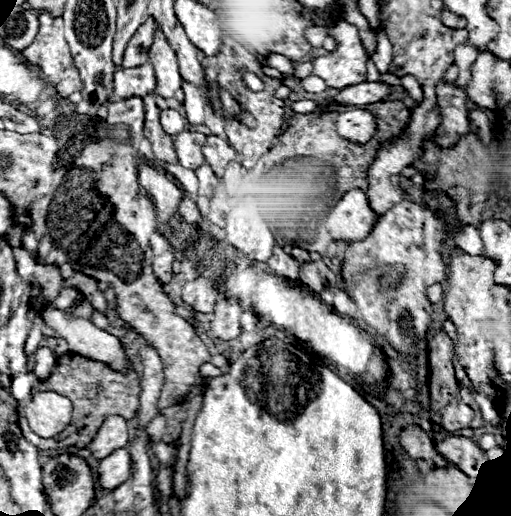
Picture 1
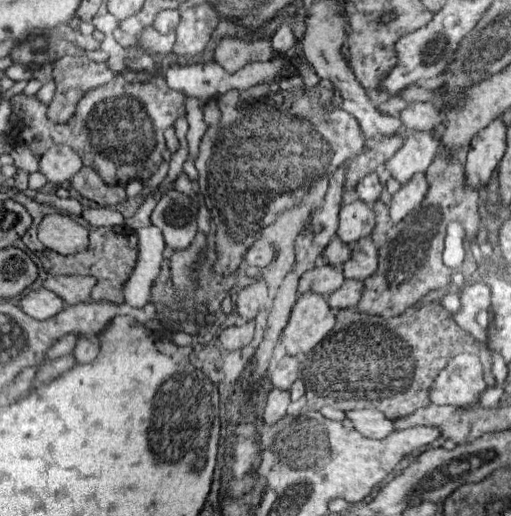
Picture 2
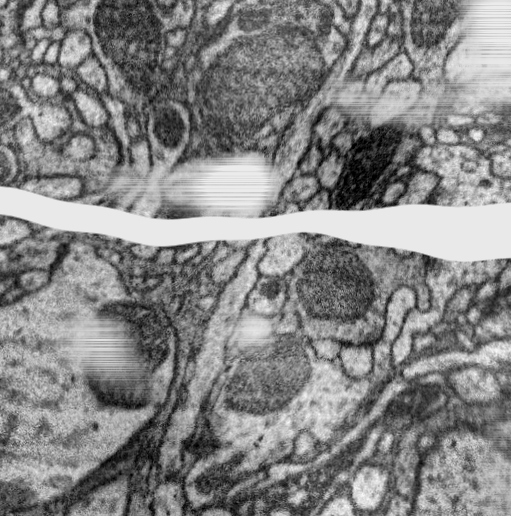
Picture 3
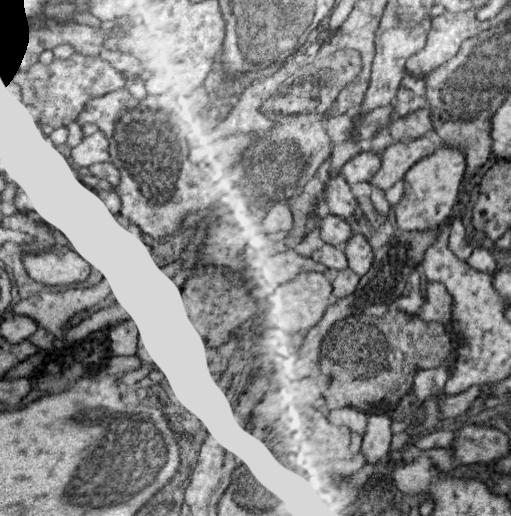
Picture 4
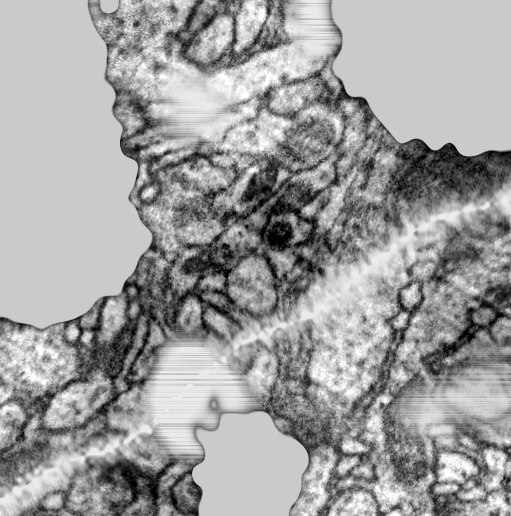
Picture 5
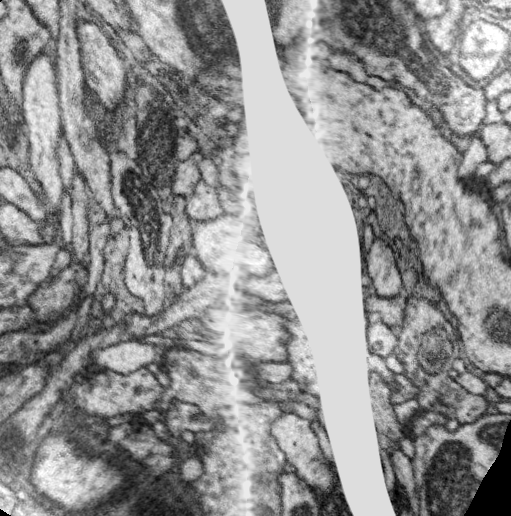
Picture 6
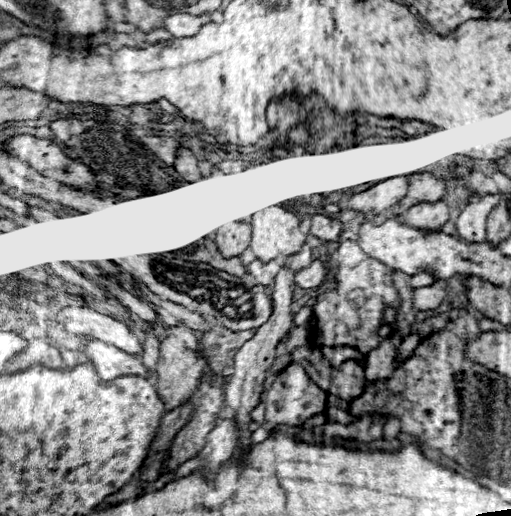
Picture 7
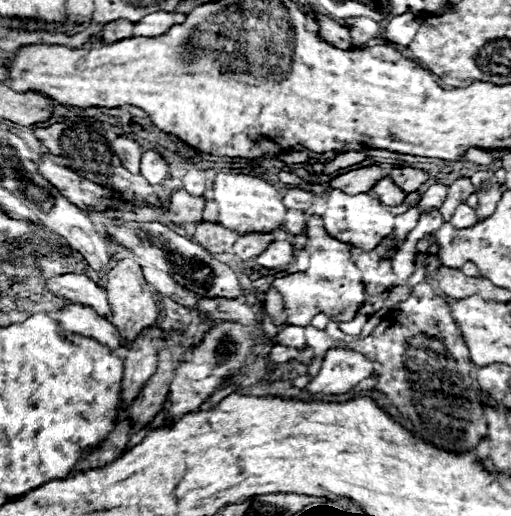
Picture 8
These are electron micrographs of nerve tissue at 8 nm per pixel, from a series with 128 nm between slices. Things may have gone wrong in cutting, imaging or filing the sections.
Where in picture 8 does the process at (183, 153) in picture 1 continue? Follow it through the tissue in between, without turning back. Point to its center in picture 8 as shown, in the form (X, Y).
(409, 179)

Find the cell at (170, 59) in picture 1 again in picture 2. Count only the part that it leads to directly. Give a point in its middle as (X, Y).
(418, 152)

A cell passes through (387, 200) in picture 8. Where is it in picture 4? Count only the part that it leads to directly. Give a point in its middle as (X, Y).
(365, 167)

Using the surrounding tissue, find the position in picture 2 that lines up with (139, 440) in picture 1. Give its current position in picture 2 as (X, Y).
(77, 313)

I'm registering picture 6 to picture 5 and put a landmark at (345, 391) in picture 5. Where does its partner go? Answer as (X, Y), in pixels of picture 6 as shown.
(421, 162)

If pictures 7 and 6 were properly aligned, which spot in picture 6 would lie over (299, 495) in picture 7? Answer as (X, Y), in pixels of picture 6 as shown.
(58, 472)

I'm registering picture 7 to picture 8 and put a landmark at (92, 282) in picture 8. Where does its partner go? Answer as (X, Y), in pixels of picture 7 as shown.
(139, 329)

